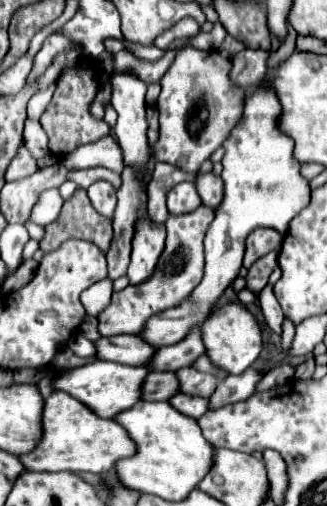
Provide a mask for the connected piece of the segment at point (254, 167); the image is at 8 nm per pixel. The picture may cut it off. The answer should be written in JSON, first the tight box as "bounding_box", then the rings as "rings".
{"bounding_box":[139,89,311,347],"rings":[[[255,89],[245,97],[245,111],[239,123],[233,127],[231,135],[223,143],[223,173],[221,179],[225,183],[225,195],[219,207],[215,209],[215,219],[205,235],[205,275],[199,287],[189,295],[189,299],[173,309],[167,309],[159,315],[147,319],[139,337],[151,347],[165,347],[171,343],[179,343],[187,329],[193,325],[201,325],[203,319],[211,313],[215,301],[223,295],[223,291],[231,285],[231,281],[239,275],[245,239],[257,227],[275,227],[281,233],[287,231],[289,221],[309,205],[311,187],[309,181],[301,177],[299,163],[291,157],[293,143],[281,131],[275,131],[275,115],[279,115],[279,99],[271,95],[271,91]]]}

